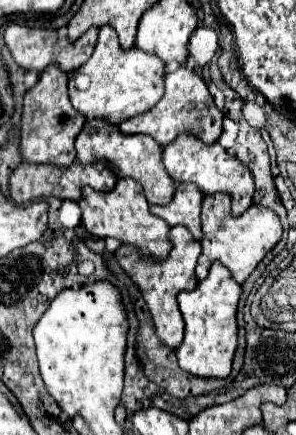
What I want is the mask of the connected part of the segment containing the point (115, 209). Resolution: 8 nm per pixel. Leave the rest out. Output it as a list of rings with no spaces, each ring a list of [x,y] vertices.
[[[120,179],[116,187],[108,193],[100,193],[100,191],[96,193],[90,187],[82,187],[82,199],[78,203],[82,209],[82,223],[90,235],[100,237],[100,239],[114,237],[120,243],[136,245],[140,253],[154,259],[164,259],[170,253],[172,243],[170,243],[168,233],[172,227],[160,217],[150,213],[150,205],[146,201],[146,195],[140,183],[132,179]]]

